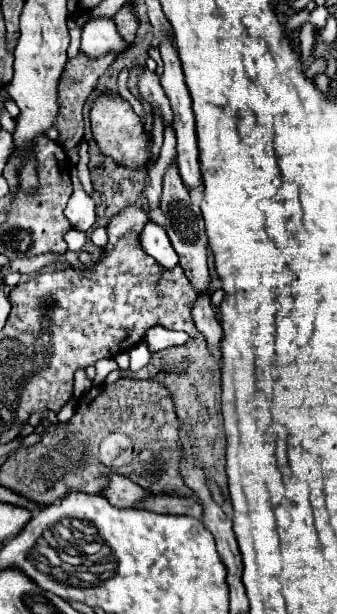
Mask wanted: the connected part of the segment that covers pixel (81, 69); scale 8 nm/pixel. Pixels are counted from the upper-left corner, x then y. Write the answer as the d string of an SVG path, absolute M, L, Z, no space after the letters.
M78 53L74 59L66 61L66 67L62 71L60 83L58 83L58 117L56 117L56 129L60 133L58 143L62 149L70 151L72 147L76 147L84 135L84 123L82 123L82 107L84 101L88 99L88 95L94 91L100 75L108 69L110 63L106 63L108 57L98 57L98 59L90 59L86 53Z

